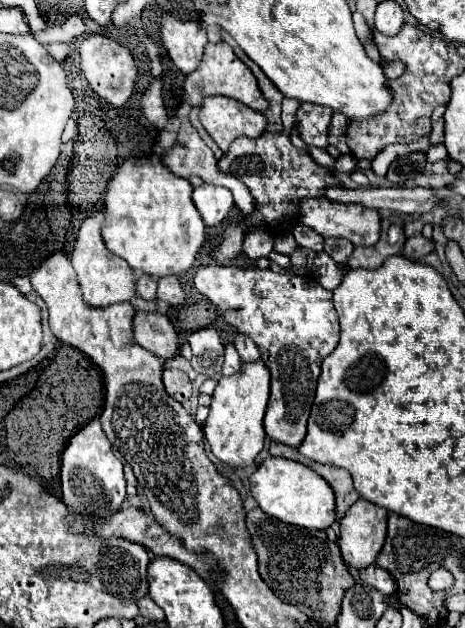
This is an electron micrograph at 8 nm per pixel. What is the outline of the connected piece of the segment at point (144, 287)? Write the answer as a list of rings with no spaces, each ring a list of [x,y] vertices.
[[[141,274],[137,278],[137,294],[143,296],[145,300],[155,300],[155,290],[157,290],[155,278],[149,278],[147,274]]]

